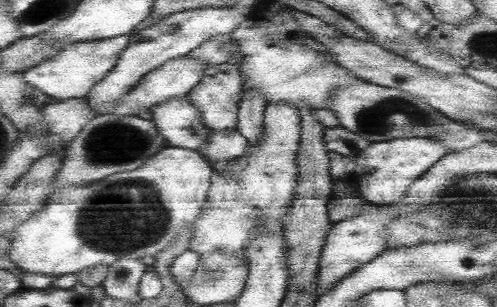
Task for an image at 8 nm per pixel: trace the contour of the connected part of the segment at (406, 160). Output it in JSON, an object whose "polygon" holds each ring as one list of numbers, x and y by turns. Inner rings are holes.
{"polygon":[[431,136,427,138,399,138,399,140,389,140,389,142,375,142,363,152,357,154,355,164,357,164,357,174,359,174,359,184,353,184,361,198,375,206,389,206,397,200,401,200,409,186,425,176,441,158,451,154,453,150,443,144,441,140,433,140]]}

